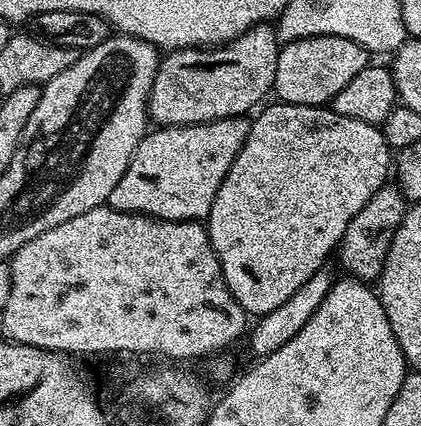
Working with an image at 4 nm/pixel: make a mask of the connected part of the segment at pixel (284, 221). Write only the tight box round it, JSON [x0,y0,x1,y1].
[206,101,393,317]

